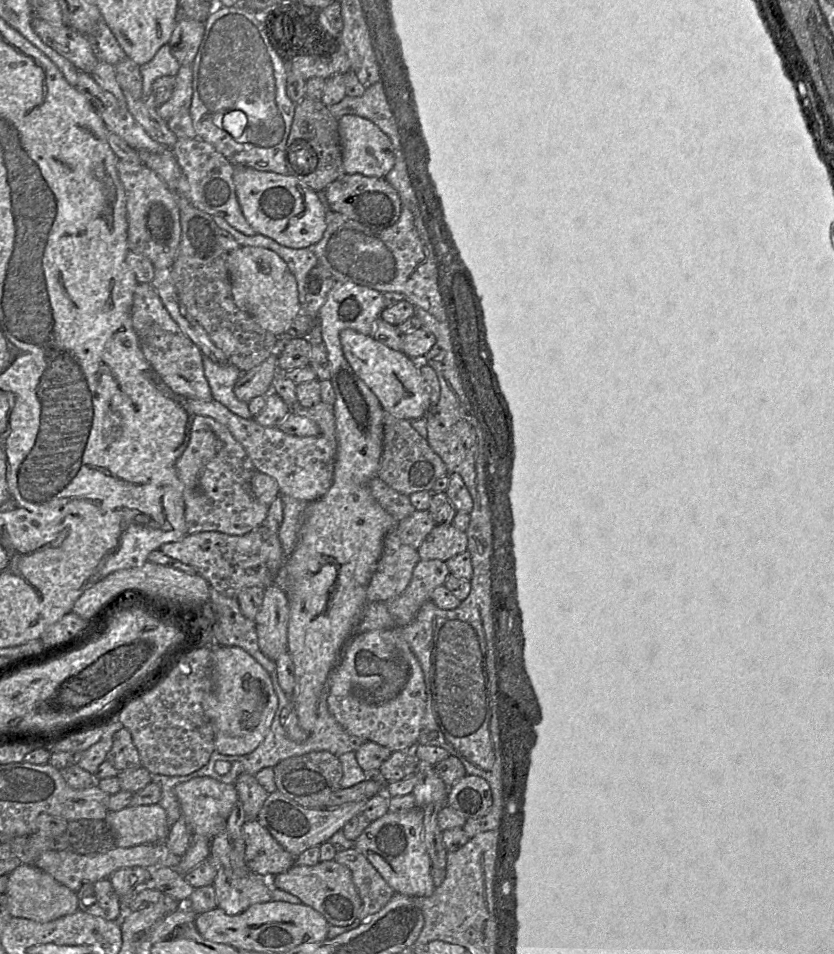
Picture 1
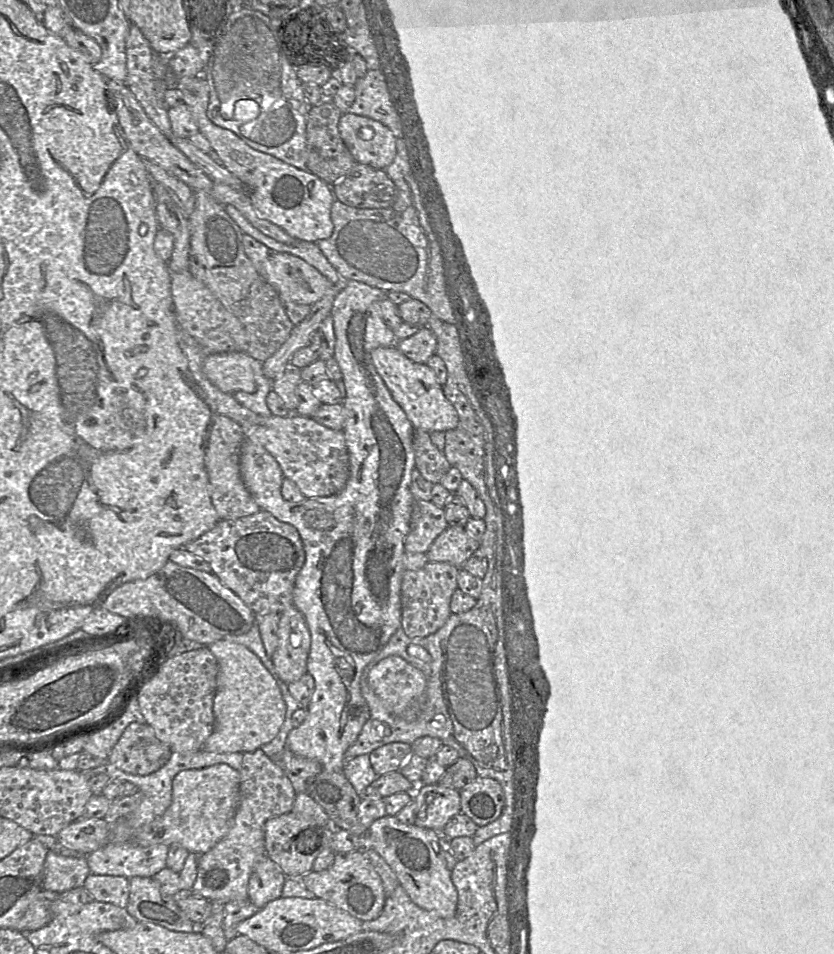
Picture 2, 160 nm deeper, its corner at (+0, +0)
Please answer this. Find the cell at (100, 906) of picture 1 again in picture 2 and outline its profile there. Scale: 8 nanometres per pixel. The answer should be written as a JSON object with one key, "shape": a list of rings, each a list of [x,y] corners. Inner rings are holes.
{"shape":[[[90,873],[83,888],[99,902],[125,908],[129,900],[129,880],[123,876],[97,875]]]}

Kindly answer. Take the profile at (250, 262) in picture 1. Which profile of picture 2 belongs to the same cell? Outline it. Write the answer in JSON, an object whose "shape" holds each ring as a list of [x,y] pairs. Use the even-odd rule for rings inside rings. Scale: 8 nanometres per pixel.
{"shape":[[[272,252],[263,267],[263,278],[278,293],[281,301],[313,305],[326,294],[336,295],[340,286],[334,286],[314,267],[301,258],[287,254]]]}

